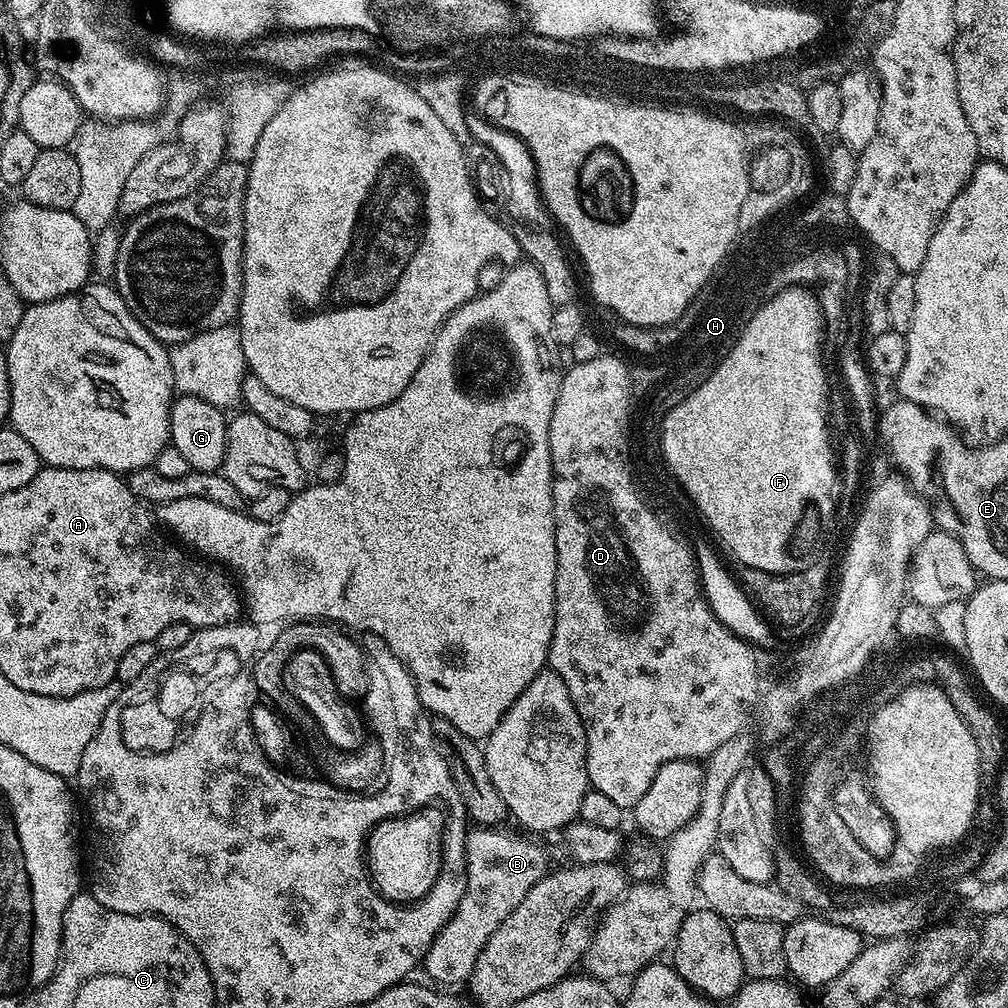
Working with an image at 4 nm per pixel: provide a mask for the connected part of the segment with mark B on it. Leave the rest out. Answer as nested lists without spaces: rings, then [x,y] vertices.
[[[476,826],[471,829],[464,843],[464,857],[466,858],[466,882],[464,883],[464,893],[458,902],[458,910],[450,917],[441,932],[434,938],[434,942],[428,947],[428,953],[425,954],[422,961],[422,972],[425,972],[432,981],[440,986],[448,986],[444,984],[460,984],[463,985],[468,977],[472,975],[474,966],[478,962],[478,954],[486,946],[486,942],[490,942],[490,934],[494,934],[494,930],[498,930],[498,926],[502,926],[502,922],[506,922],[506,918],[510,918],[510,914],[514,914],[514,906],[518,906],[518,902],[522,902],[522,898],[526,898],[526,894],[530,894],[530,890],[539,882],[543,876],[547,876],[550,871],[548,865],[548,852],[540,844],[535,844],[527,835],[521,834],[519,831],[507,832],[507,827],[504,826]]]

